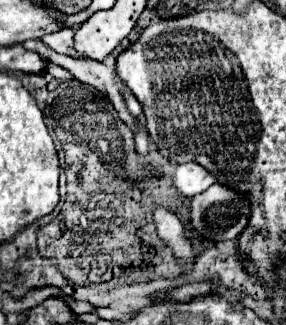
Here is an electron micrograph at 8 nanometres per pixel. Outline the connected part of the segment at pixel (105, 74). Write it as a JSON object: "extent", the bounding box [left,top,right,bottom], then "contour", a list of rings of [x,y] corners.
{"extent":[22,40,134,128],"contour":[[[26,40],[22,44],[26,50],[32,50],[32,52],[40,52],[40,56],[44,56],[48,62],[52,64],[58,64],[62,66],[64,70],[68,70],[76,80],[84,82],[84,84],[90,84],[94,88],[98,88],[100,92],[104,92],[114,108],[120,112],[120,118],[132,128],[134,126],[134,116],[126,110],[124,106],[124,100],[122,100],[122,84],[116,76],[116,72],[112,68],[108,68],[106,64],[102,62],[96,62],[96,60],[90,60],[90,58],[72,58],[72,56],[64,56],[64,54],[58,54],[58,52],[52,52],[46,44],[42,44],[40,40]]]}

